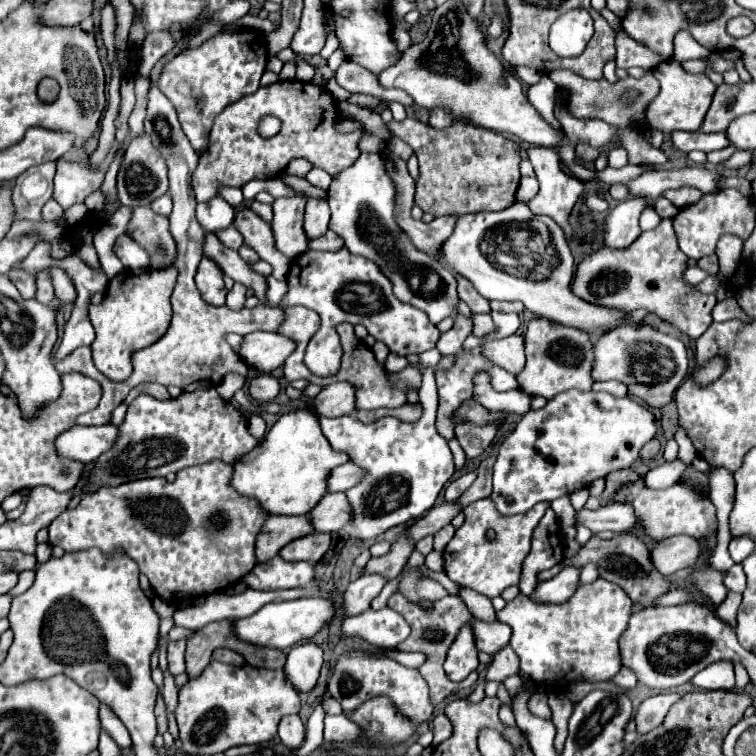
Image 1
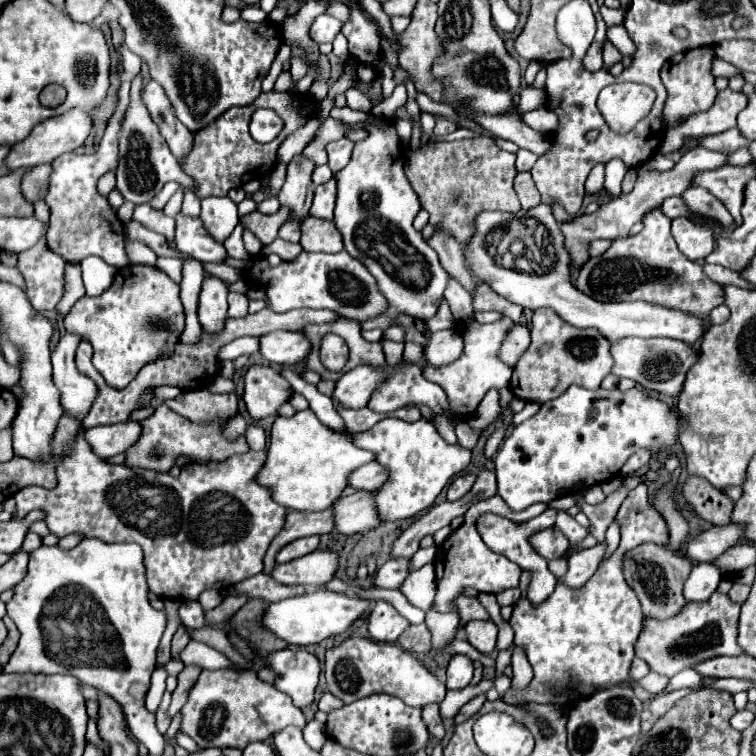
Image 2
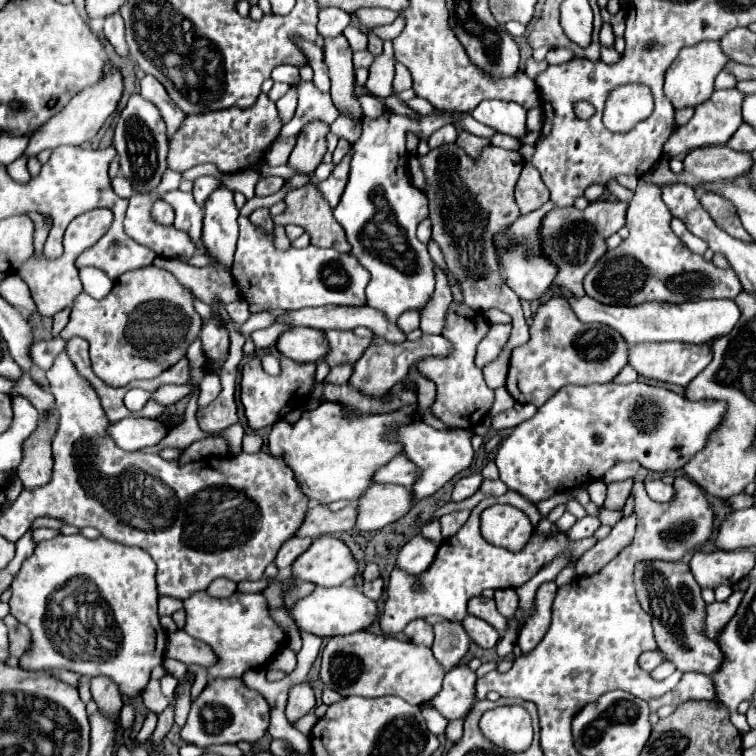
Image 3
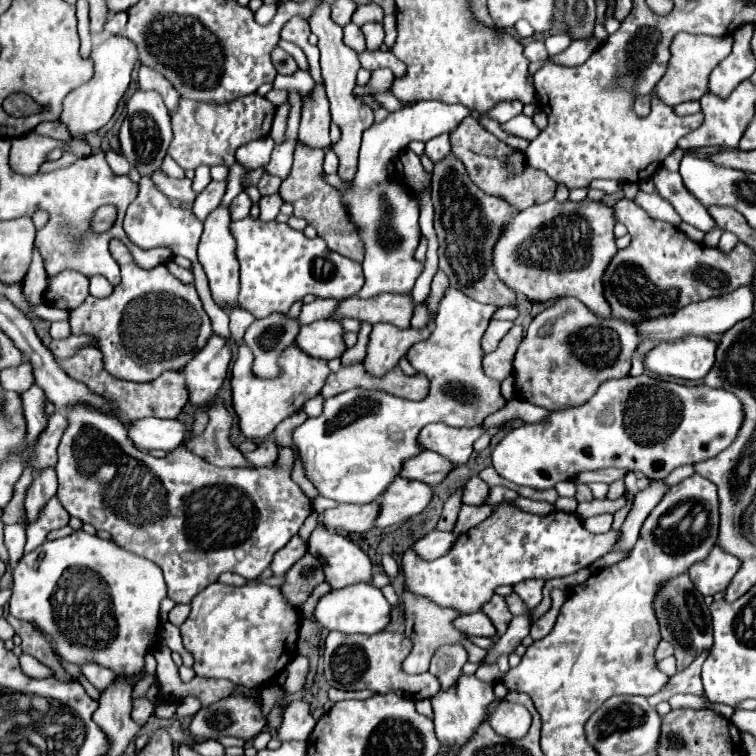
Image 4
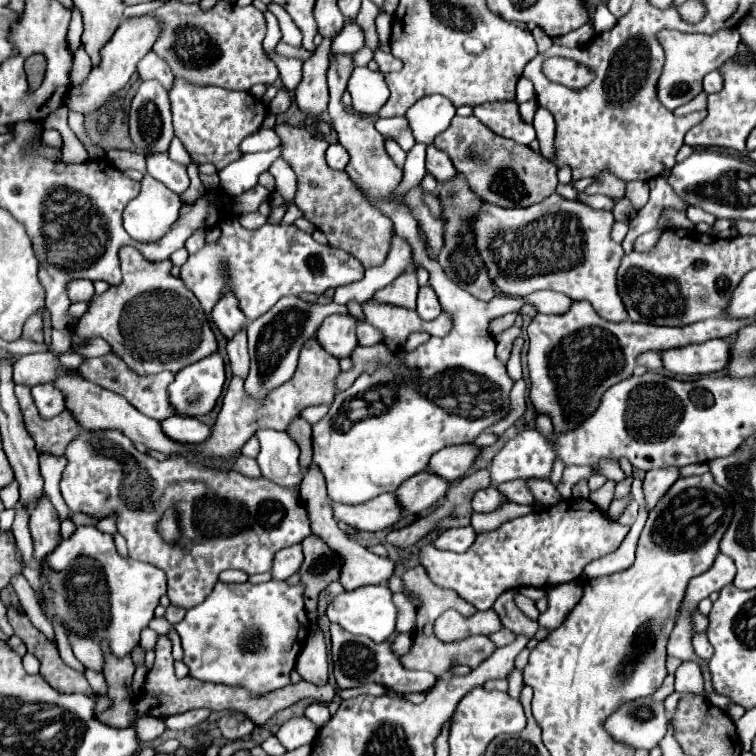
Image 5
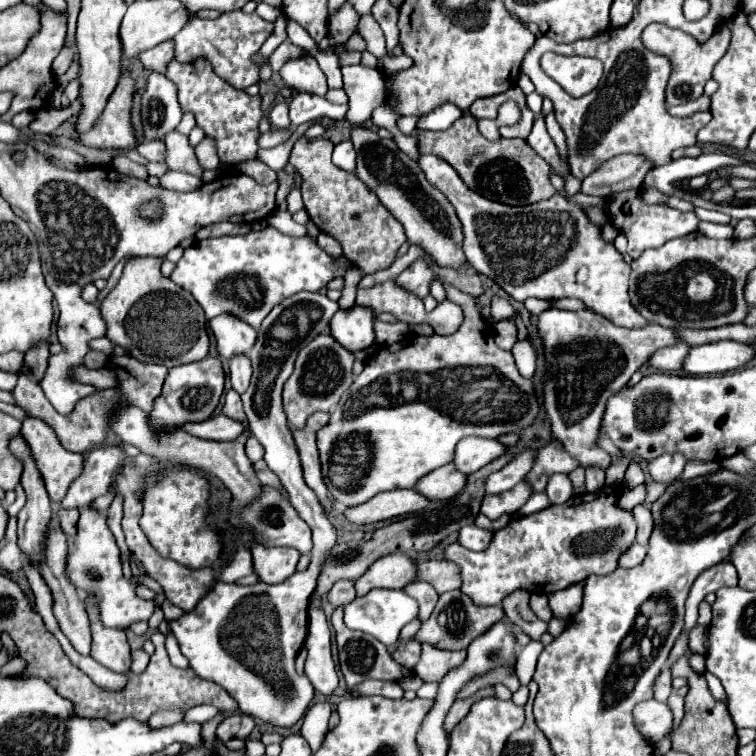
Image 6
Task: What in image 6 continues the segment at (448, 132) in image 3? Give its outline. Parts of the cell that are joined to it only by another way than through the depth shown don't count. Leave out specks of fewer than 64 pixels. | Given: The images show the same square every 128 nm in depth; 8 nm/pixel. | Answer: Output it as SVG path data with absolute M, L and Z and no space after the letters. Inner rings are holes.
M426 154L420 156L418 164L426 180L456 208L464 226L464 252L468 262L480 274L502 286L514 300L524 302L530 296L544 300L578 298L586 308L616 320L618 326L642 328L650 324L630 302L630 266L612 244L602 240L600 228L586 218L578 204L556 194L538 204L508 206L470 190L442 158Z

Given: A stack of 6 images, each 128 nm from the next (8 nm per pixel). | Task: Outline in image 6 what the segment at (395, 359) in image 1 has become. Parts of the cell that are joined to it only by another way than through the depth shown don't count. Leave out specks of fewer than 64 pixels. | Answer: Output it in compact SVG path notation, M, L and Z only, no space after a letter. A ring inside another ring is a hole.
M418 258L416 262L412 262L398 278L398 284L404 284L404 288L408 288L410 292L416 292L416 296L424 298L430 294L430 282L434 280L434 272L432 268L426 264L426 260Z

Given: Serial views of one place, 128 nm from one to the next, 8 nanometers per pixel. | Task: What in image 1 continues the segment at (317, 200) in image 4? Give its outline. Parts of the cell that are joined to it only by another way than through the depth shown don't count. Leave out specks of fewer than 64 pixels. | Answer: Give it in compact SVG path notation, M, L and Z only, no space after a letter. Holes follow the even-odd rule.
M240 208L232 226L236 226L238 232L244 236L244 244L254 248L258 256L272 266L272 276L276 280L286 280L290 260L276 250L270 222L260 220L260 216L254 214L250 208ZM328 230L324 236L317 239L308 239L309 250L336 252L342 246L344 246L344 240L336 232L332 232L332 230Z

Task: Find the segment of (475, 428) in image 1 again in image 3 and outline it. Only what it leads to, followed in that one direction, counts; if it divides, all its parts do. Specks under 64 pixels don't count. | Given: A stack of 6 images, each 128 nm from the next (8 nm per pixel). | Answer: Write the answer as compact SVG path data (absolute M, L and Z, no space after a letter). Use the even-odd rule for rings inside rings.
M446 144L422 156L420 164L428 182L426 190L430 202L432 238L440 246L446 266L462 290L464 304L480 312L498 308L512 316L512 331L500 356L482 368L486 384L490 388L500 388L506 384L510 352L528 340L528 324L522 316L520 298L502 280L494 244L494 236L508 230L508 226L520 216L514 202L514 184L520 178L524 160L518 152L496 146L484 148L480 158L472 160L460 146Z

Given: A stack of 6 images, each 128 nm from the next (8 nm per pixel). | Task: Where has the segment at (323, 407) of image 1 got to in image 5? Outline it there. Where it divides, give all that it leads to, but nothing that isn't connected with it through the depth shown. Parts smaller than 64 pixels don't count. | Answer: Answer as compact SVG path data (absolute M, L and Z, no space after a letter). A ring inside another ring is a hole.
M366 300L362 302L362 308L366 322L384 332L384 344L392 348L392 352L404 346L410 332L430 332L432 336L446 336L452 330L452 318L444 310L436 320L422 320L416 310L382 304L378 300Z

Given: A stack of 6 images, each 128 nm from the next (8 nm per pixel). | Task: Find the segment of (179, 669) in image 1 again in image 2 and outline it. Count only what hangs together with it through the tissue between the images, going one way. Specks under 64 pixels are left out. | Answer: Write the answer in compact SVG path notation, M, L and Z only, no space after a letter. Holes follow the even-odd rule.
M180 626L180 628L176 630L174 638L172 638L172 658L174 658L174 660L178 660L178 654L176 654L176 652L180 652L180 648L184 648L188 642L190 642L190 636L188 636L186 628Z

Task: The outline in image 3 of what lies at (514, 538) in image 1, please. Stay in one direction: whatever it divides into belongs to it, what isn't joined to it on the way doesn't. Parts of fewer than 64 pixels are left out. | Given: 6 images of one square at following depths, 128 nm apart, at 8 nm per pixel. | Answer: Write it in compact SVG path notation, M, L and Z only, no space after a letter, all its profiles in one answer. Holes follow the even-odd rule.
M506 492L504 496L498 498L488 498L482 500L474 510L472 516L468 518L468 522L458 530L458 534L454 534L452 538L444 540L440 544L440 550L436 554L436 560L430 564L428 570L424 570L418 576L408 576L406 572L402 572L402 568L394 568L390 582L388 582L388 600L384 604L384 610L380 614L380 628L386 634L398 634L404 630L404 626L420 616L428 616L428 614L438 614L444 616L448 620L462 620L466 616L466 606L470 598L482 596L482 592L486 588L518 588L520 584L524 584L526 580L530 580L540 568L544 568L546 564L550 564L556 556L568 554L570 562L576 562L582 558L582 554L586 550L590 550L598 540L592 538L584 538L578 540L578 544L570 542L566 534L558 534L558 536L532 536L528 540L528 544L520 550L520 552L510 552L506 548L494 548L492 544L488 544L480 532L480 514L492 506L492 504L510 504L516 506L518 510L522 510L530 520L532 520L533 528L538 526L538 522L542 519L538 514L536 506L528 500L524 500L520 494L516 492ZM550 552L550 554L548 554ZM422 582L422 590L416 592L414 584Z

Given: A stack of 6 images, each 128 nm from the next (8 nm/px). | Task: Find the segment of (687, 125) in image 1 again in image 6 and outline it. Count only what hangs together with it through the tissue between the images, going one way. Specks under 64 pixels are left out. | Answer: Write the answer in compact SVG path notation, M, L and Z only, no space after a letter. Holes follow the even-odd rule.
M650 24L644 32L642 32L642 44L646 50L654 52L654 54L664 54L666 58L672 60L674 64L674 72L670 76L670 82L668 82L668 88L666 88L666 104L668 106L676 106L676 104L686 104L690 100L696 100L702 96L704 92L704 84L706 80L710 80L712 76L712 70L716 66L716 62L724 56L724 52L728 50L728 44L730 44L730 38L732 34L728 32L726 26L720 26L714 36L704 42L704 44L698 44L692 36L688 36L686 32L682 30L676 30L676 28L670 28L670 26L664 26L664 24Z

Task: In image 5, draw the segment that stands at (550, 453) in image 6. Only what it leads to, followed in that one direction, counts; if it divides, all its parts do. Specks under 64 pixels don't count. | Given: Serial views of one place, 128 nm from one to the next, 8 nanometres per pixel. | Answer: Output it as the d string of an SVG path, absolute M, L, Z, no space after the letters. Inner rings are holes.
M512 480L508 484L500 484L498 488L502 488L502 492L508 494L510 502L516 502L516 504L532 504L534 502L534 496L532 496L526 480Z

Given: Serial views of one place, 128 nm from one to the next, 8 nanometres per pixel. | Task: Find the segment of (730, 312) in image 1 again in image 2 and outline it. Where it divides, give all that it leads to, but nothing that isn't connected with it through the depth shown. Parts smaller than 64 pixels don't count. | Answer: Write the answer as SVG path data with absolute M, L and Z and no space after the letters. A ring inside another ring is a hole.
M482 212L482 216L476 218L476 234L472 236L472 240L464 246L464 256L468 262L470 272L478 278L488 282L496 292L500 292L504 298L528 308L528 310L538 310L538 308L552 308L556 310L564 320L568 320L568 324L576 326L576 328L598 328L600 332L604 332L604 336L608 336L610 342L616 342L620 338L628 338L628 336L638 336L638 338L674 338L674 340L682 340L688 344L694 344L696 340L700 340L712 326L724 324L730 318L730 310L722 304L716 306L710 314L708 324L704 326L704 320L698 316L692 316L688 312L682 310L674 310L668 306L660 306L660 304L650 304L650 302L598 302L590 296L586 296L584 292L580 292L578 288L572 286L570 282L570 256L562 246L562 234L560 234L560 226L554 220L554 216L548 212L548 230L550 236L554 238L554 242L560 242L560 246L554 248L556 260L552 264L552 268L544 274L526 274L520 270L508 270L502 268L494 262L494 258L488 254L486 250L486 236L498 226L504 224L512 218L512 214L502 214L502 212Z

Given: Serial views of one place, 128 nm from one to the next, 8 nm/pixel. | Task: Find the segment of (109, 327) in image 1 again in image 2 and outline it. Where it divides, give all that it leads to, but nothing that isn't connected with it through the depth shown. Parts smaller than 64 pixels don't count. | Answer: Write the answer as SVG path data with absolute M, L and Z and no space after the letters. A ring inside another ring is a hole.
M126 266L118 270L112 286L96 296L82 296L64 318L64 328L70 334L84 336L94 348L94 366L112 388L126 388L136 378L144 364L170 356L185 327L185 312L180 300L180 286L156 266Z

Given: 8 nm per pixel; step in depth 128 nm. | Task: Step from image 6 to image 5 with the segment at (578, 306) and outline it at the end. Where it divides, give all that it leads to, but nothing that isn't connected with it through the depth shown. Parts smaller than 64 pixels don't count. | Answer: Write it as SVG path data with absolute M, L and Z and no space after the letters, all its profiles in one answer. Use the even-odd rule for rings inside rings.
M372 200L372 204L376 204L376 208L388 214L388 218L394 222L396 234L412 246L412 266L416 270L418 268L428 270L430 286L434 288L442 309L453 319L454 328L448 336L430 338L426 344L420 344L412 352L404 352L404 350L396 352L398 360L408 370L416 372L416 378L404 380L396 376L396 370L390 366L376 368L376 372L372 374L360 374L348 390L336 394L336 400L332 402L330 412L318 424L312 426L314 464L320 466L326 478L328 496L332 498L332 502L340 502L340 504L364 504L364 500L368 502L378 494L396 492L404 480L408 480L410 476L418 472L424 472L428 468L432 454L436 454L440 448L450 446L450 444L474 442L478 434L482 434L486 428L500 422L510 412L510 390L514 386L514 380L508 376L506 364L502 364L496 358L496 344L494 344L492 334L488 332L488 324L492 318L512 312L512 310L520 310L528 302L536 304L538 312L544 312L544 314L564 314L574 304L568 296L556 294L556 292L536 292L528 296L526 300L508 298L508 296L492 298L490 302L478 300L472 294L458 288L456 284L452 284L452 280L448 280L448 276L440 268L438 260L426 252L426 244L418 234L418 224L408 212L408 208L404 208L402 204L384 202L384 200ZM354 398L362 398L362 420L350 418L350 402Z

